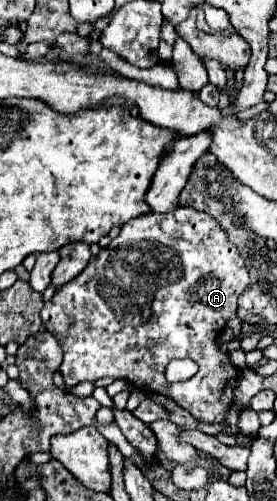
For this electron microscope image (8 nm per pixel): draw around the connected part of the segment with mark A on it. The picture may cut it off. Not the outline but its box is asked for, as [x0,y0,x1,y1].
[40,205,248,423]

